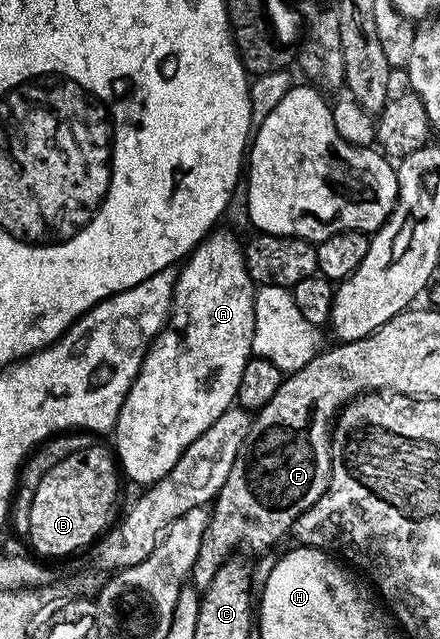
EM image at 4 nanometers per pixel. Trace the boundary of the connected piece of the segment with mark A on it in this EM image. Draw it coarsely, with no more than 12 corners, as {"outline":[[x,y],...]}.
{"outline":[[241,239],[179,267],[168,322],[118,412],[114,453],[162,480],[253,357]]}

